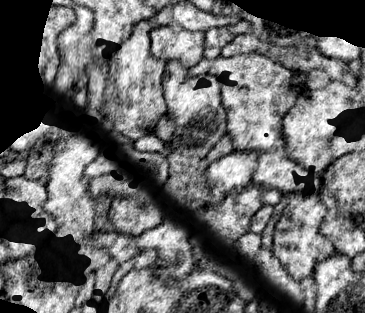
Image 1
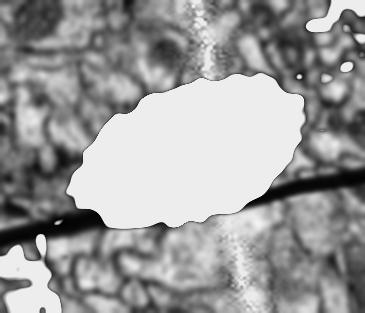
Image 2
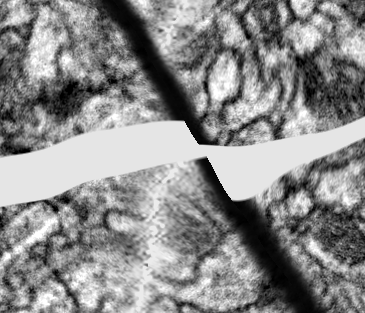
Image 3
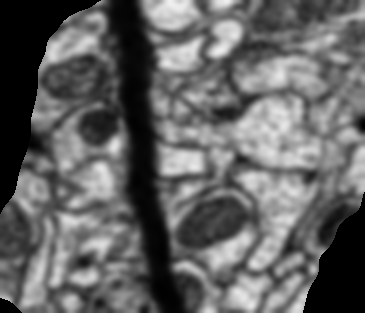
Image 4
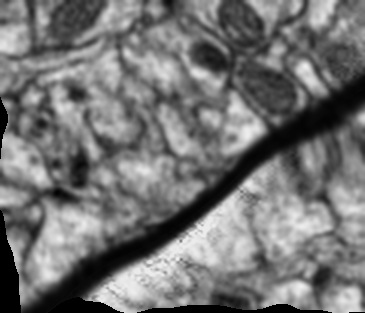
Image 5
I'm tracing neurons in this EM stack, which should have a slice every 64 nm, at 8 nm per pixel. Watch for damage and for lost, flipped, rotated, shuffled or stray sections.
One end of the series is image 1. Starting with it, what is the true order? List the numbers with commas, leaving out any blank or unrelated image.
1, 3, 2, 5, 4

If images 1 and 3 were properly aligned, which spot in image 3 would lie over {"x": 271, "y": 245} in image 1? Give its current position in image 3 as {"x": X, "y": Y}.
{"x": 227, "y": 138}

